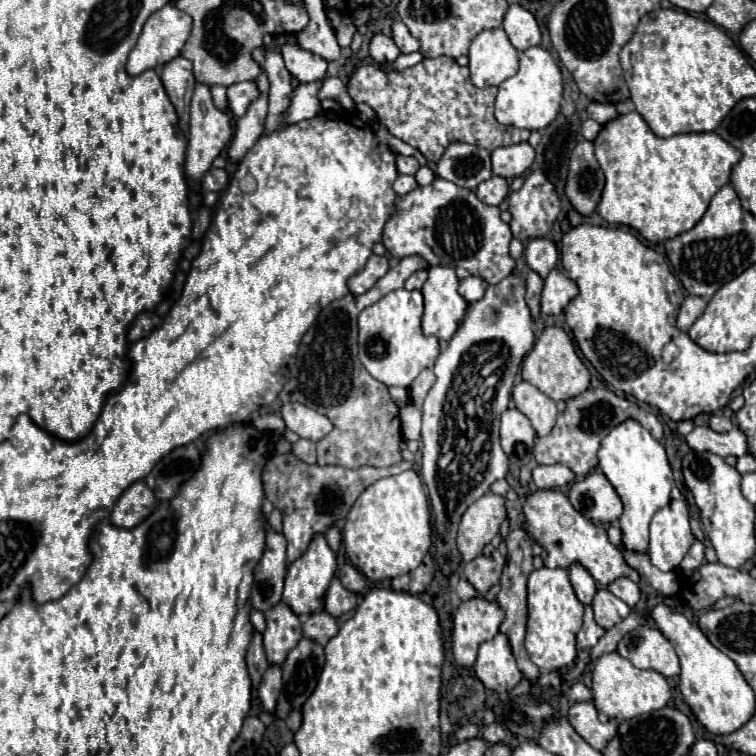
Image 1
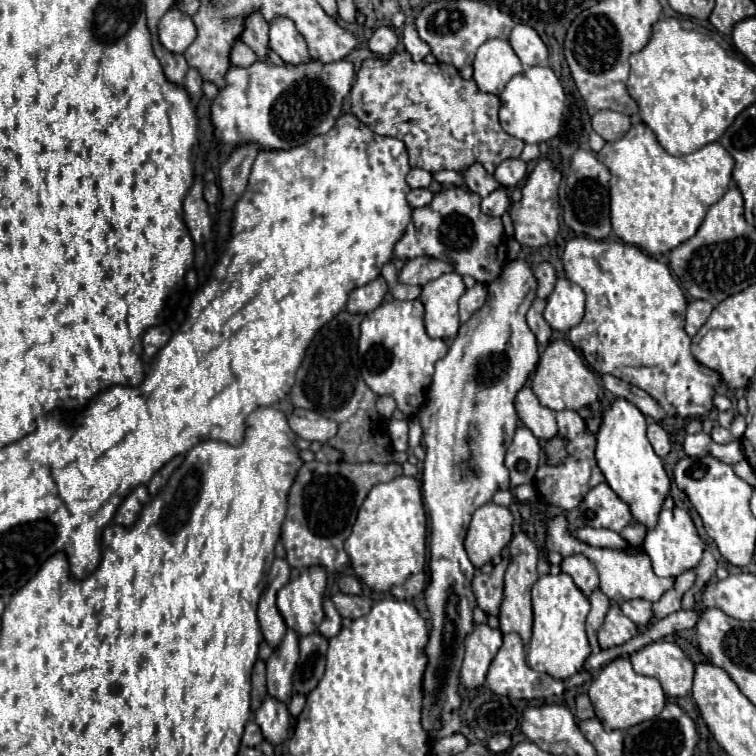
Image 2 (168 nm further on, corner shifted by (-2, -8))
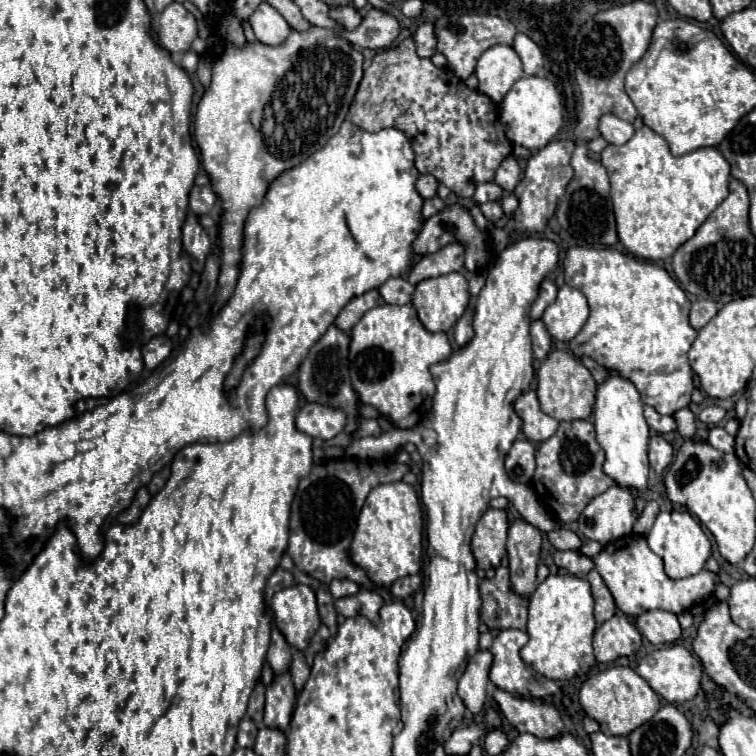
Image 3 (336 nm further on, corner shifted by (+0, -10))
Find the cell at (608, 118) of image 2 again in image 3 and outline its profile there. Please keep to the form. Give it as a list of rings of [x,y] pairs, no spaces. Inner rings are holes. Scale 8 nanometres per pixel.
[[[604,114],[600,118],[600,124],[598,124],[598,130],[600,130],[600,136],[608,142],[608,144],[626,144],[632,134],[634,134],[634,126],[614,114]]]

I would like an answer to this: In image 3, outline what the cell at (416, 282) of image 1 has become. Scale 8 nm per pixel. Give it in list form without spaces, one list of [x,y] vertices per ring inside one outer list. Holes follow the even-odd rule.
[[[398,276],[398,278],[386,280],[380,286],[380,294],[388,304],[410,304],[412,294],[414,294],[414,286],[410,286],[406,278]]]

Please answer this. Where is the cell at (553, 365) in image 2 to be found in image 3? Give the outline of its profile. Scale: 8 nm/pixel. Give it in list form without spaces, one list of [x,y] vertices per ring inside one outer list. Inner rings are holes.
[[[552,350],[536,374],[538,380],[538,402],[542,412],[556,420],[578,420],[578,418],[590,418],[592,406],[596,400],[598,384],[590,376],[588,368],[582,364],[580,358],[574,358],[566,350]]]

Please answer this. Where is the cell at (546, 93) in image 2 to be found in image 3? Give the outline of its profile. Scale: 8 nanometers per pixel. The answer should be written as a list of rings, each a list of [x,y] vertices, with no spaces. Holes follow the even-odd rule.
[[[524,76],[520,78],[510,92],[500,102],[500,120],[506,128],[506,136],[512,144],[524,146],[528,150],[544,148],[562,126],[562,102],[556,86],[542,76]]]

